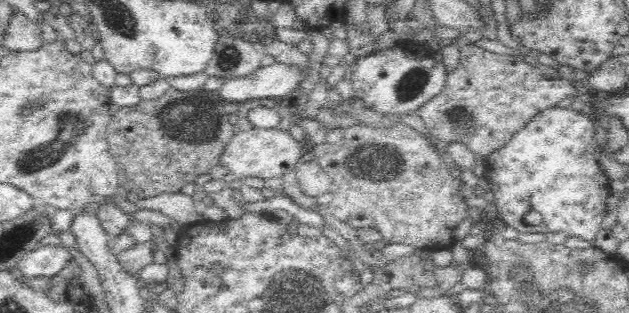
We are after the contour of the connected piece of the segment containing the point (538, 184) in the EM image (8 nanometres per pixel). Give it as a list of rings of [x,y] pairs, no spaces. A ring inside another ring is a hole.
[[[551,107],[545,108],[543,111],[536,113],[533,118],[530,119],[529,123],[526,123],[507,143],[503,144],[499,149],[493,149],[493,153],[489,153],[486,163],[485,177],[491,185],[491,193],[493,193],[493,203],[495,205],[496,211],[500,218],[506,223],[507,226],[517,229],[519,232],[541,232],[546,233],[549,231],[563,231],[569,236],[577,236],[582,239],[594,241],[597,232],[601,228],[601,220],[606,214],[604,207],[606,206],[607,197],[612,194],[612,189],[610,188],[611,180],[605,176],[605,172],[601,171],[597,159],[595,159],[595,153],[597,153],[598,144],[595,140],[595,123],[591,115],[577,112],[573,108],[560,108]],[[534,210],[541,215],[541,222],[538,225],[528,225],[523,221],[523,215],[527,212]]]

